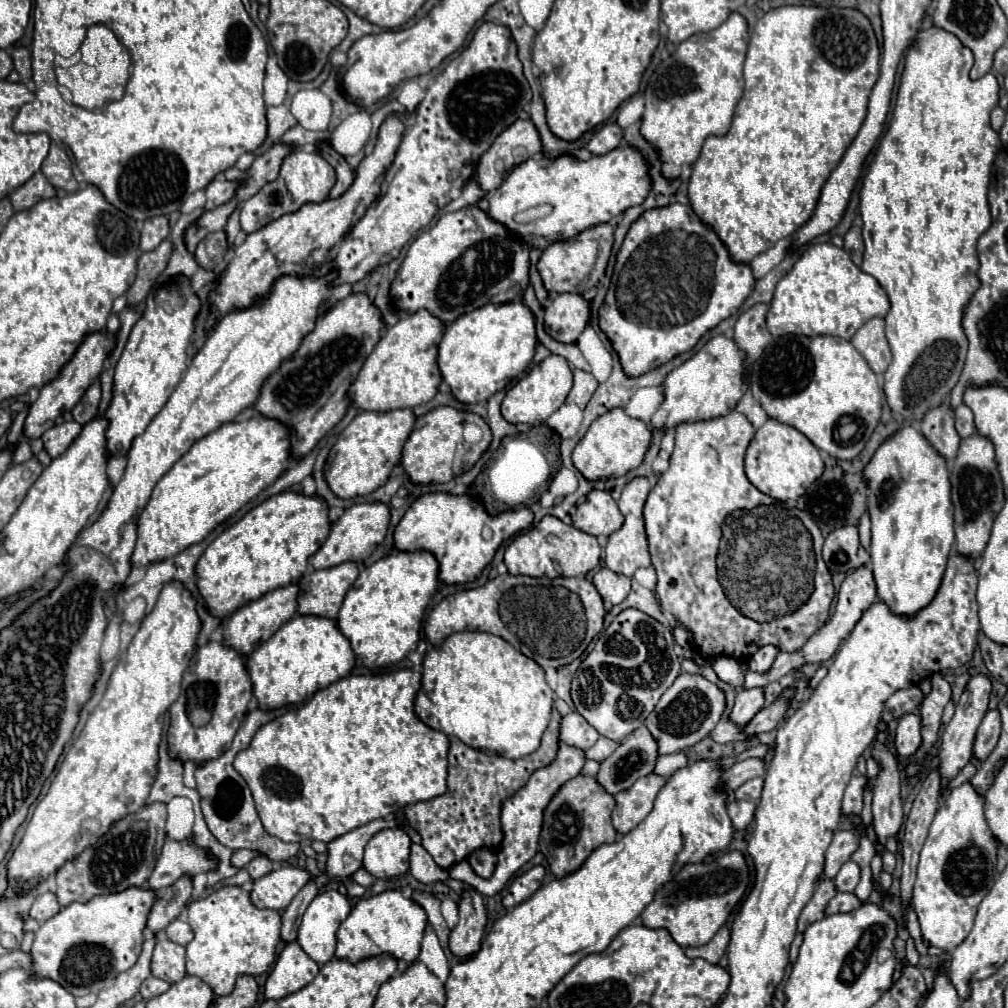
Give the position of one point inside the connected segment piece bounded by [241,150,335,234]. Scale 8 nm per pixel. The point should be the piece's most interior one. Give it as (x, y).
(305, 177)

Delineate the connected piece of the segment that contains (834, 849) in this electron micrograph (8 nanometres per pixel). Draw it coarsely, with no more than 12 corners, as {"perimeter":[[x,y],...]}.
{"perimeter":[[865,826],[835,832],[819,880],[835,878]]}

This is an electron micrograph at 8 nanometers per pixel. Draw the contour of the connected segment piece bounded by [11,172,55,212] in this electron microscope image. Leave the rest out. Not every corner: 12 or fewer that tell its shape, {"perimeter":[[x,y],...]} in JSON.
{"perimeter":[[37,172],[11,194],[19,212],[43,198],[53,198],[55,188]]}

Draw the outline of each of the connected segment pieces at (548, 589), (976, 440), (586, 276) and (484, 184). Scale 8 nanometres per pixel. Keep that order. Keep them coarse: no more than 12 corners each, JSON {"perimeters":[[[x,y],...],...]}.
{"perimeters":[[[503,574],[445,596],[441,644],[473,628],[541,668],[581,658],[605,608],[587,578]],[[993,442],[949,462],[957,550],[977,558],[1005,502]],[[599,224],[553,242],[537,264],[549,292],[583,294],[613,248]],[[517,120],[481,156],[479,186],[499,188],[541,152],[531,120]]]}

